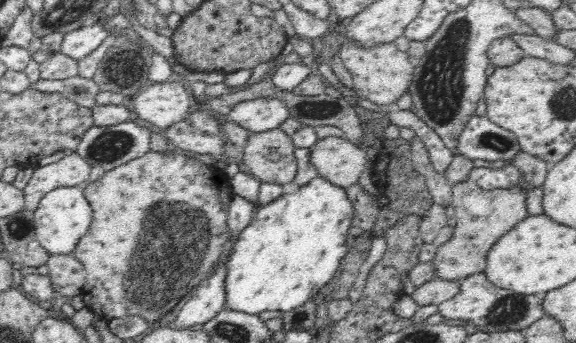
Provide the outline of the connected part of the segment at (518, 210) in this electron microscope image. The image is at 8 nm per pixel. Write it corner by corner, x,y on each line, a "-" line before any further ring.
467,180
452,184
452,209
457,223
452,238
438,246
431,260
435,279
461,282
467,276
486,270
486,258
491,247
519,221
527,217
526,192
519,185
512,189
483,190
477,183

